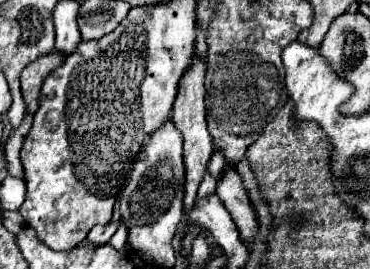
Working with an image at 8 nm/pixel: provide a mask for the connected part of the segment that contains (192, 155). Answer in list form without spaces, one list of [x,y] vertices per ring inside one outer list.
[[[195,58],[191,68],[185,72],[185,76],[179,82],[179,94],[171,112],[171,120],[175,124],[175,128],[181,132],[183,136],[183,164],[185,164],[185,198],[183,198],[183,212],[191,212],[191,206],[195,202],[195,194],[197,188],[203,180],[205,174],[205,166],[211,158],[213,152],[213,142],[211,142],[211,134],[207,130],[207,122],[205,122],[205,88],[203,88],[203,80],[205,80],[205,64]]]

